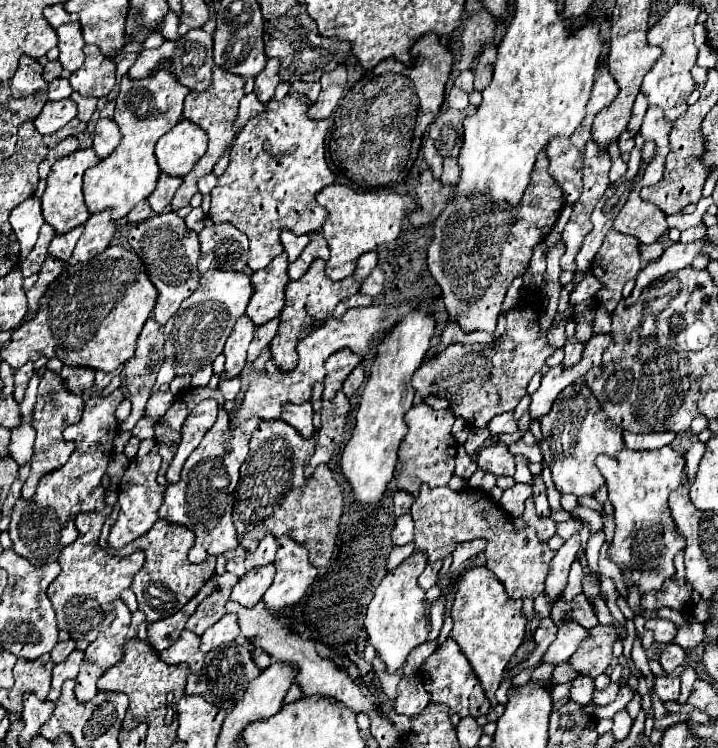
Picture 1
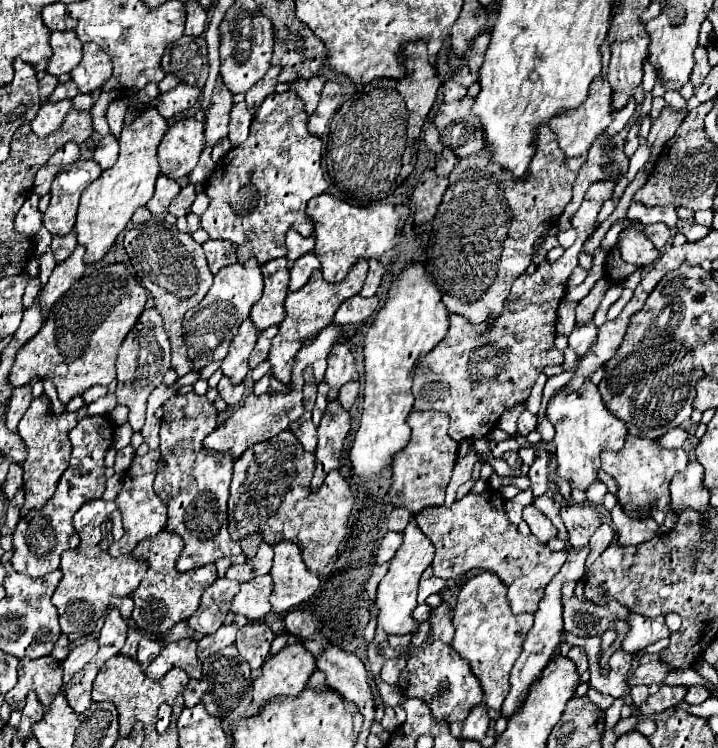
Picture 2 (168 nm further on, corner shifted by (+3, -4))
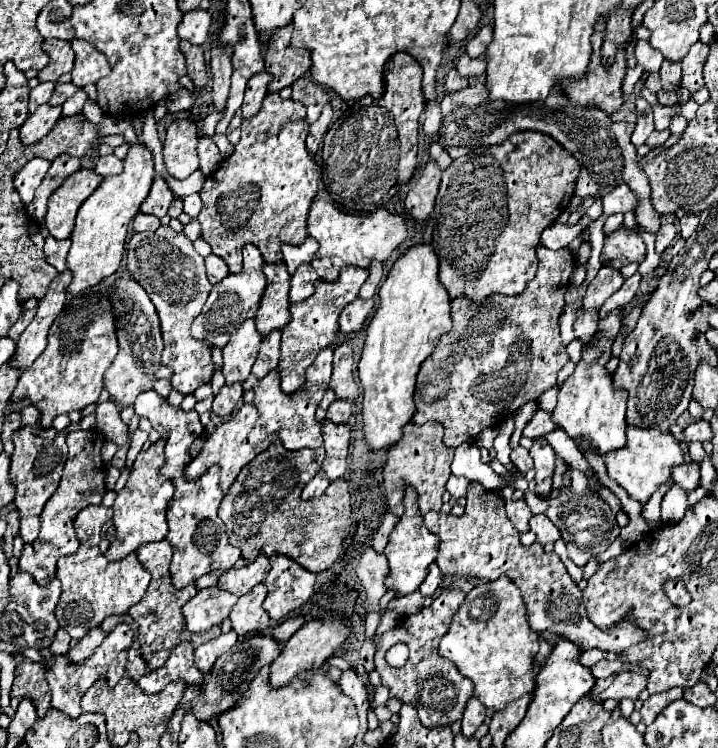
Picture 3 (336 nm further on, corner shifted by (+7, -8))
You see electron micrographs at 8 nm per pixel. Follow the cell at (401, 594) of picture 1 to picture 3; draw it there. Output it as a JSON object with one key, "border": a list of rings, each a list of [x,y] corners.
{"border":[[[406,488],[404,508],[406,510],[404,510],[398,526],[390,534],[390,542],[384,550],[386,558],[390,562],[390,572],[386,576],[386,588],[394,590],[396,598],[408,596],[414,590],[418,590],[418,586],[424,582],[424,578],[428,574],[430,562],[434,562],[438,556],[438,536],[434,536],[432,532],[428,532],[428,528],[422,526],[422,516],[420,516],[418,504],[416,504],[416,492],[412,488]]]}

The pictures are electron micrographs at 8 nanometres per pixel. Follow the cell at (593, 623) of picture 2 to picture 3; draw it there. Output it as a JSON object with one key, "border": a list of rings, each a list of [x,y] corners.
{"border":[[[472,482],[470,490],[468,490],[468,506],[464,510],[462,516],[452,516],[452,514],[442,514],[442,512],[428,512],[424,516],[424,526],[436,534],[440,538],[440,552],[436,558],[438,568],[442,570],[442,574],[448,576],[472,576],[472,578],[482,578],[482,580],[496,580],[500,576],[508,576],[520,590],[524,604],[526,604],[526,618],[528,624],[534,632],[548,632],[554,636],[564,636],[570,642],[574,642],[578,648],[588,650],[588,648],[600,648],[606,652],[626,652],[628,648],[640,644],[642,640],[646,640],[648,632],[644,628],[638,628],[636,624],[628,624],[628,622],[620,622],[614,624],[614,628],[600,628],[594,622],[590,622],[590,618],[586,616],[586,608],[582,604],[582,592],[578,590],[576,582],[570,578],[566,566],[562,564],[560,556],[556,552],[546,554],[542,544],[534,542],[532,546],[524,546],[518,538],[516,528],[512,526],[512,522],[508,520],[506,512],[504,512],[504,498],[498,492],[490,492],[486,488],[482,488],[482,484]]]}

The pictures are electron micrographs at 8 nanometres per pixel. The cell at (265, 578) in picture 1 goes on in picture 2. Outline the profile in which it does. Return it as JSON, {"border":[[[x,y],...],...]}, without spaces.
{"border":[[[258,576],[246,584],[240,586],[240,592],[236,594],[232,602],[232,614],[242,614],[250,622],[262,620],[272,608],[268,602],[268,596],[272,592],[272,576]]]}

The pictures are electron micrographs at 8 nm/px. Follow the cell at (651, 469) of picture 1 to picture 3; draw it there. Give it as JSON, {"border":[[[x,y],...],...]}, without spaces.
{"border":[[[628,426],[626,430],[628,442],[624,448],[604,454],[604,462],[608,468],[608,476],[618,482],[630,498],[638,500],[640,504],[646,504],[650,496],[666,482],[670,482],[672,468],[682,464],[684,452],[676,438],[670,432],[658,432],[658,430],[646,430],[646,428],[634,428]]]}

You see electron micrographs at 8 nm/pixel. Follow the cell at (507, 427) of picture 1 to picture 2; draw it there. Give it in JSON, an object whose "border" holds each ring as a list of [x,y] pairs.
{"border":[[[524,410],[518,418],[518,434],[520,436],[528,436],[532,430],[536,430],[536,424],[538,424],[538,416],[536,414],[530,414],[528,410]]]}

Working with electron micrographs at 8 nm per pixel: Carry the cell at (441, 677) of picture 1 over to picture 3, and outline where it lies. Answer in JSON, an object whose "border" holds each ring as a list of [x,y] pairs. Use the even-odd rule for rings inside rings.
{"border":[[[444,590],[428,608],[422,608],[420,612],[402,618],[402,622],[396,628],[388,630],[378,640],[374,664],[376,664],[376,672],[382,678],[382,684],[390,688],[390,698],[398,698],[402,702],[414,704],[414,708],[418,710],[418,718],[426,728],[450,726],[456,720],[462,720],[466,702],[474,694],[472,682],[466,682],[466,678],[454,668],[454,664],[450,664],[448,660],[442,660],[442,656],[438,656],[440,638],[448,632],[450,620],[454,616],[454,612],[458,610],[460,602],[464,600],[464,596],[466,594],[460,590]],[[398,642],[402,642],[410,648],[410,658],[402,668],[392,668],[386,664],[384,654],[390,646],[394,646]]]}

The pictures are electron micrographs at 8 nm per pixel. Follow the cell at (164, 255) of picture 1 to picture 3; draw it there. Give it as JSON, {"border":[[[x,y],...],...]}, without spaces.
{"border":[[[160,226],[156,232],[138,232],[130,238],[126,244],[126,268],[130,270],[130,276],[148,292],[158,310],[164,338],[162,364],[174,370],[170,380],[172,388],[180,394],[190,394],[200,384],[210,382],[214,374],[210,348],[190,336],[190,324],[202,312],[212,288],[206,278],[204,258],[194,250],[192,242],[182,232],[178,234],[170,226]]]}

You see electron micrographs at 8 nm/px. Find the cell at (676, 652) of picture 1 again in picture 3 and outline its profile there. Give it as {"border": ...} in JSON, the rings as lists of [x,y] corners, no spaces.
{"border":[[[624,670],[624,672],[620,672],[620,674],[614,678],[612,686],[606,688],[596,702],[604,702],[606,698],[616,698],[616,700],[632,698],[632,700],[636,700],[638,694],[646,688],[646,680],[648,680],[648,678],[646,678],[644,674],[640,674],[640,672]]]}

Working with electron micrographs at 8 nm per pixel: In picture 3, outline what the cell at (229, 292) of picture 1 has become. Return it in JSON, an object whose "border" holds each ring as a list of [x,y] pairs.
{"border":[[[246,244],[244,246],[244,266],[238,274],[228,274],[222,282],[212,286],[212,292],[200,312],[200,316],[194,320],[192,324],[192,338],[206,342],[210,348],[224,348],[226,342],[230,340],[230,336],[238,330],[238,326],[246,320],[246,318],[254,318],[258,304],[260,304],[260,296],[264,292],[266,286],[266,278],[262,272],[262,256],[260,250],[254,244]]]}

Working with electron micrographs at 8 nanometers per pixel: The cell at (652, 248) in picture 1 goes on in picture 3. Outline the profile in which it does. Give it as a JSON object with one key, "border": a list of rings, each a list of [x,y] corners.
{"border":[[[620,226],[604,244],[602,250],[602,262],[612,266],[612,268],[622,268],[630,262],[644,262],[646,258],[646,246],[644,242],[638,238],[636,232],[628,232],[624,230],[624,226]]]}

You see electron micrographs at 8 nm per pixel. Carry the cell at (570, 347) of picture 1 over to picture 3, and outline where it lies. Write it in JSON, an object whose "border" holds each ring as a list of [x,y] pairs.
{"border":[[[594,308],[594,312],[586,312],[582,310],[576,320],[574,320],[574,336],[582,342],[582,344],[588,344],[592,340],[592,336],[596,334],[598,330],[598,308]]]}

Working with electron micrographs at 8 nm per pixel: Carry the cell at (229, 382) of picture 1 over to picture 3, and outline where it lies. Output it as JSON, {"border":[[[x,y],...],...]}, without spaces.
{"border":[[[232,384],[232,386],[222,386],[222,390],[214,396],[214,404],[212,404],[212,412],[218,416],[228,416],[234,412],[234,408],[238,406],[238,402],[242,400],[244,388],[242,384]]]}

